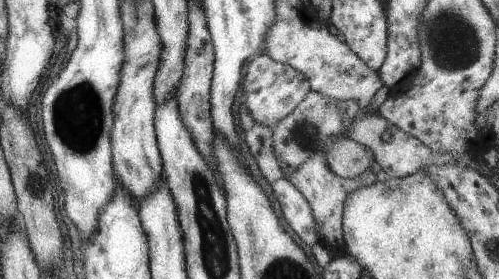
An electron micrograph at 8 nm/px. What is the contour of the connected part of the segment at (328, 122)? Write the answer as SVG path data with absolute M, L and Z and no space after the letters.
M316 90L306 93L301 103L272 127L273 151L284 175L293 173L317 151L323 153L325 165L337 177L351 179L365 171L373 163L373 155L365 153L363 145L357 145L350 137L341 137L359 110L357 101L334 100Z

